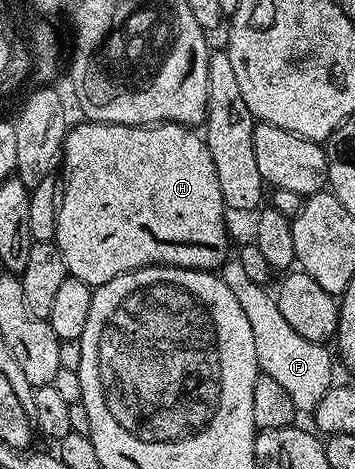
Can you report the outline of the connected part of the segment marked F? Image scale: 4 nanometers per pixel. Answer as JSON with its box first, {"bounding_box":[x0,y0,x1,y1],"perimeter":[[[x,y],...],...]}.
{"bounding_box":[219,259,335,411],"perimeter":[[[238,259],[226,261],[221,266],[219,275],[223,279],[223,283],[227,283],[227,287],[231,287],[231,295],[235,295],[235,299],[239,299],[239,307],[243,307],[243,315],[247,315],[247,323],[251,323],[251,336],[255,339],[258,370],[264,376],[276,379],[287,390],[287,395],[291,395],[291,403],[295,403],[297,410],[305,411],[306,409],[306,411],[312,411],[316,409],[317,404],[323,399],[323,395],[327,395],[335,385],[335,380],[333,381],[334,354],[332,352],[329,354],[325,350],[328,348],[324,344],[311,343],[311,339],[303,339],[303,335],[299,335],[299,331],[294,331],[291,323],[287,323],[287,319],[283,319],[282,313],[279,312],[276,296],[270,290],[268,293],[265,290],[266,286],[262,282],[251,279]]]}

